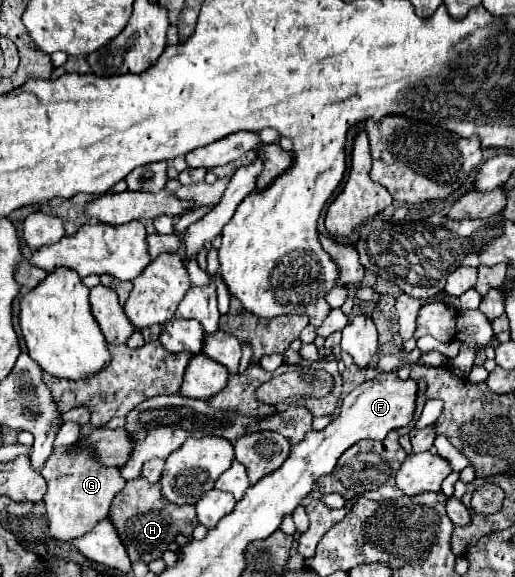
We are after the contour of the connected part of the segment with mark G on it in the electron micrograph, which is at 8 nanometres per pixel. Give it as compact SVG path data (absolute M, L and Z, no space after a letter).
M75 444L53 446L49 460L41 468L41 474L47 480L45 506L49 530L51 536L59 542L73 542L75 538L87 534L101 518L109 514L113 498L125 486L125 478L121 476L119 468L105 468L89 448L77 448Z

